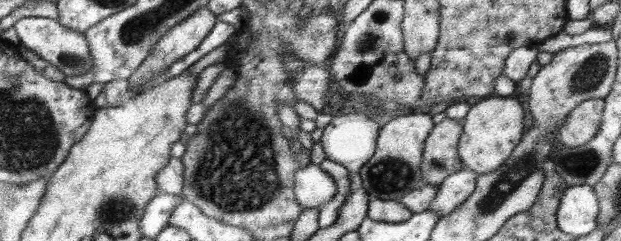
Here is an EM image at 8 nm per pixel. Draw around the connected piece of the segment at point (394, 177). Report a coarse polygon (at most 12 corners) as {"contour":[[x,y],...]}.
{"contour":[[423,112],[382,123],[359,171],[370,199],[399,201],[425,185],[420,164],[434,125]]}

